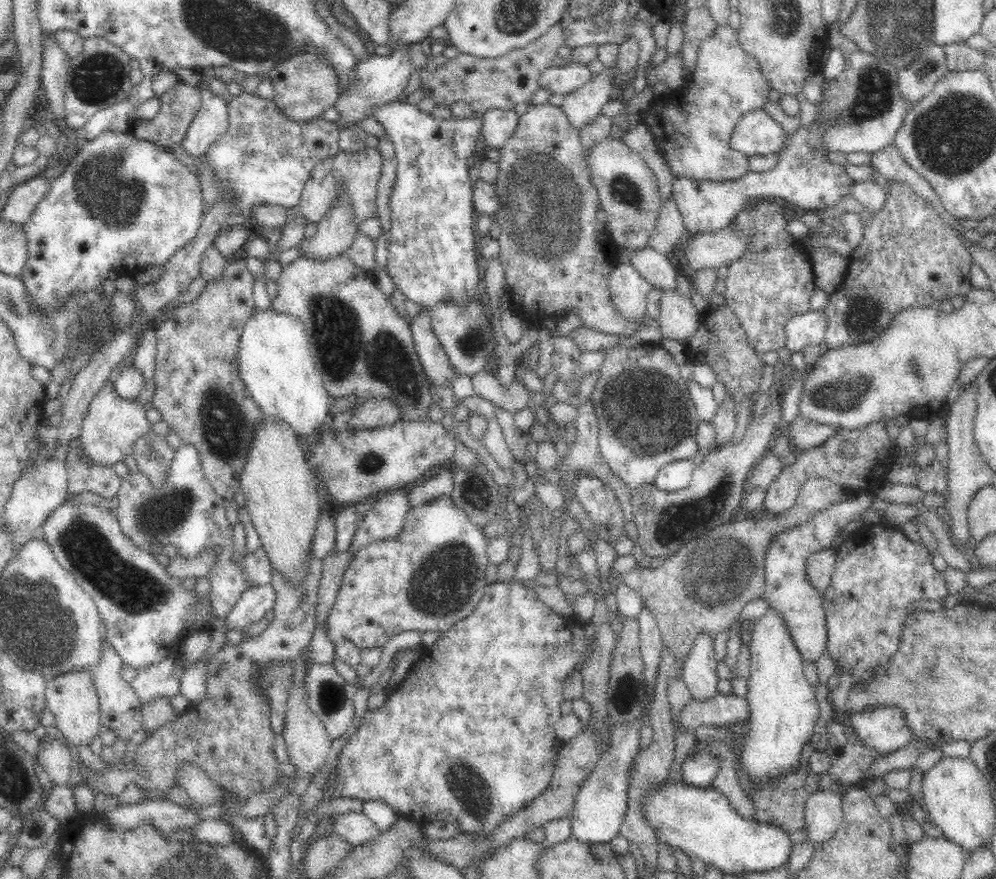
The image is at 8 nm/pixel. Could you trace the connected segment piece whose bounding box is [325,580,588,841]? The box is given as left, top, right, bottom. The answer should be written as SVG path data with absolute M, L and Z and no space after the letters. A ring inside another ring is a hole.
M514 580L490 583L480 599L474 612L464 620L458 621L454 627L443 632L442 637L429 648L425 648L423 657L412 667L404 684L379 709L368 711L357 731L344 740L342 751L337 757L337 766L332 772L325 792L331 798L359 798L363 801L380 800L391 806L395 811L408 816L408 820L418 822L420 818L434 818L437 814L446 813L458 820L461 833L471 836L473 840L490 840L492 835L510 819L515 812L522 810L526 804L541 795L548 788L555 770L555 723L561 718L560 703L563 702L563 688L566 676L570 672L580 672L582 650L588 646L583 627L571 617L562 617L548 608L537 597L534 589Z

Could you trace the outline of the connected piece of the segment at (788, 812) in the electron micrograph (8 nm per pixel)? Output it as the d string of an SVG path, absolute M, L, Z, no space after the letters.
M808 744L808 746L804 748L804 754L802 754L800 766L796 768L792 774L786 775L777 783L768 783L759 789L754 789L754 787L750 785L750 781L744 777L743 773L737 772L737 777L741 787L754 801L757 823L760 825L766 824L776 826L784 830L788 835L792 835L797 830L803 830L804 808L807 798L816 791L818 787L819 776L812 772L807 774L807 771L805 770L806 766L809 764L809 759L814 752L815 748L812 744Z

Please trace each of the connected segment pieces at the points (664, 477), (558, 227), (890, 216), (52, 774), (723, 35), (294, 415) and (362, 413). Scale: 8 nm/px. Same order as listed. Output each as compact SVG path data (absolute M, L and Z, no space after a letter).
M677 460L664 464L658 470L652 486L666 493L685 490L690 486L694 469L695 464L689 460Z
M529 101L526 112L519 117L515 133L503 146L497 163L500 172L494 185L495 193L502 201L502 210L493 220L502 227L498 238L499 254L511 310L519 314L522 312L525 325L529 328L540 327L546 319L558 321L568 310L578 308L583 326L598 333L626 337L636 332L636 325L628 325L610 301L609 277L617 264L618 248L607 226L596 219L596 211L601 206L599 194L588 176L578 128L570 124L563 108L549 101L540 105Z
M890 181L889 184L891 184L890 190L888 190L887 193L887 200L886 204L884 204L884 208L882 208L878 214L872 216L870 226L864 230L864 242L862 242L862 246L853 250L852 256L848 259L850 266L846 273L844 284L831 294L830 301L823 310L828 319L825 349L838 349L847 345L858 345L871 342L875 337L881 336L880 334L890 326L892 319L899 312L916 307L938 308L942 298L952 298L955 296L964 297L972 289L969 271L971 270L973 263L971 254L966 249L961 238L952 230L952 228L950 228L950 226L944 224L933 209L933 206L928 201L923 200L922 197L916 195L909 185L906 183L894 183L893 181Z
M54 740L45 749L38 748L35 756L38 758L39 765L44 768L45 773L48 775L52 788L68 786L74 763L71 752L64 748L58 740Z
M730 26L717 27L700 43L697 61L689 76L687 90L681 90L681 87L678 87L678 104L668 104L666 100L660 106L652 106L652 103L649 103L648 107L638 112L640 114L639 123L646 126L655 142L658 154L664 158L674 178L714 182L736 180L751 170L750 156L734 150L729 144L733 130L745 114L764 107L769 99L768 89L769 84L760 73L758 61L754 55L748 55L740 47L736 30Z
M272 307L266 310L254 310L252 316L242 326L240 334L238 357L240 378L254 402L260 407L265 416L282 416L300 438L308 438L319 432L318 428L330 417L329 406L334 398L326 390L321 372L313 362L309 352L307 336L303 324L295 317L285 312L276 312Z
M373 397L358 409L349 421L349 428L374 428L403 420L403 408L393 398Z

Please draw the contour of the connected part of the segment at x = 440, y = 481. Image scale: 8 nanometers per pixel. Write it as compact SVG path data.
M441 468L438 474L431 479L424 481L420 486L410 487L408 493L408 510L418 508L428 501L438 500L443 497L450 497L452 491L452 470L453 468Z

